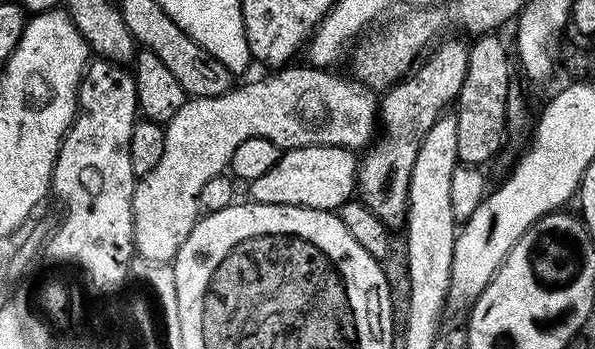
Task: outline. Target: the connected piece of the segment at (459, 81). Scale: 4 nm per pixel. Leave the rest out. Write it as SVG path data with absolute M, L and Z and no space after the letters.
M442 39L424 57L423 62L418 63L409 75L404 76L393 88L388 88L380 97L380 132L376 139L372 141L368 151L364 153L366 156L360 157L357 169L357 188L359 189L359 198L371 210L371 214L375 214L375 218L382 220L390 230L400 229L404 225L405 215L409 209L409 183L411 182L411 170L415 166L415 154L419 150L427 130L431 130L431 126L448 109L445 107L448 104L450 107L456 101L459 90L463 90L463 78L467 75L468 57L469 44L464 39Z

